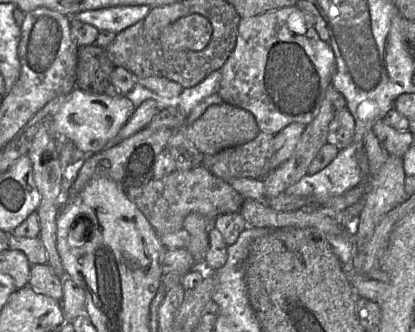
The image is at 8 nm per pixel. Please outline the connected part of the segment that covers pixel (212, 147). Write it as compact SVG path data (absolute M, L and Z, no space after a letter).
M222 102L212 104L185 129L186 137L204 156L213 156L223 149L250 142L259 134L255 117L247 110Z

